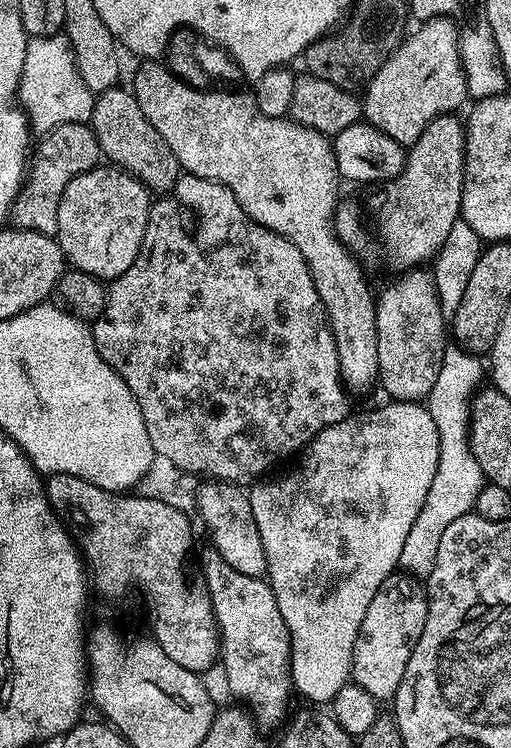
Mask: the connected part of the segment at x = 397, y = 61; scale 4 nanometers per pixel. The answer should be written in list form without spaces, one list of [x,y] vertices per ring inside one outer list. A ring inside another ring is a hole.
[[[437,16],[435,20],[423,21],[417,28],[420,29],[416,33],[413,31],[392,51],[392,56],[386,58],[386,62],[375,72],[362,92],[363,119],[403,146],[412,145],[431,120],[455,113],[456,107],[463,100],[469,99],[466,74],[460,65],[462,32],[457,21],[447,16]]]

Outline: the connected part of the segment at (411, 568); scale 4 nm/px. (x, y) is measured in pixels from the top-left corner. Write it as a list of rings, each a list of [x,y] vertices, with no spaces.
[[[459,346],[445,347],[442,366],[438,370],[438,382],[434,382],[434,390],[430,390],[426,401],[430,418],[434,418],[434,426],[438,426],[440,457],[434,482],[430,482],[430,490],[426,494],[426,502],[414,526],[410,526],[410,534],[406,534],[406,543],[402,546],[399,567],[413,578],[427,578],[432,573],[438,542],[442,542],[442,530],[446,530],[450,522],[469,515],[475,509],[478,494],[486,483],[472,447],[468,445],[470,405],[474,393],[481,387],[480,379],[486,376],[485,365],[483,368],[480,360],[479,355],[465,352]]]

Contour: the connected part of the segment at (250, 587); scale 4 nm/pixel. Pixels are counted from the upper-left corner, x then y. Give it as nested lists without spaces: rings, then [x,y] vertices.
[[[212,558],[202,571],[202,579],[208,585],[212,596],[212,604],[216,608],[216,619],[220,625],[220,643],[222,645],[222,668],[228,679],[228,688],[246,705],[247,711],[257,725],[272,728],[284,715],[287,717],[288,703],[294,697],[292,686],[292,647],[290,634],[286,630],[286,622],[282,618],[282,610],[278,610],[278,602],[272,593],[272,585],[267,579],[258,576],[238,574],[225,560]]]

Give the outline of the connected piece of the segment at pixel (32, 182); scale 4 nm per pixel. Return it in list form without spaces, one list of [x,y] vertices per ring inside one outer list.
[[[60,124],[57,128],[51,128],[49,132],[43,133],[39,137],[40,145],[35,145],[34,151],[30,156],[30,163],[26,168],[26,175],[23,177],[19,186],[19,191],[15,194],[15,199],[11,205],[10,220],[15,227],[25,228],[28,232],[37,232],[55,237],[58,230],[58,202],[78,174],[89,172],[101,163],[102,153],[100,144],[96,140],[96,135],[92,132],[88,124]]]

